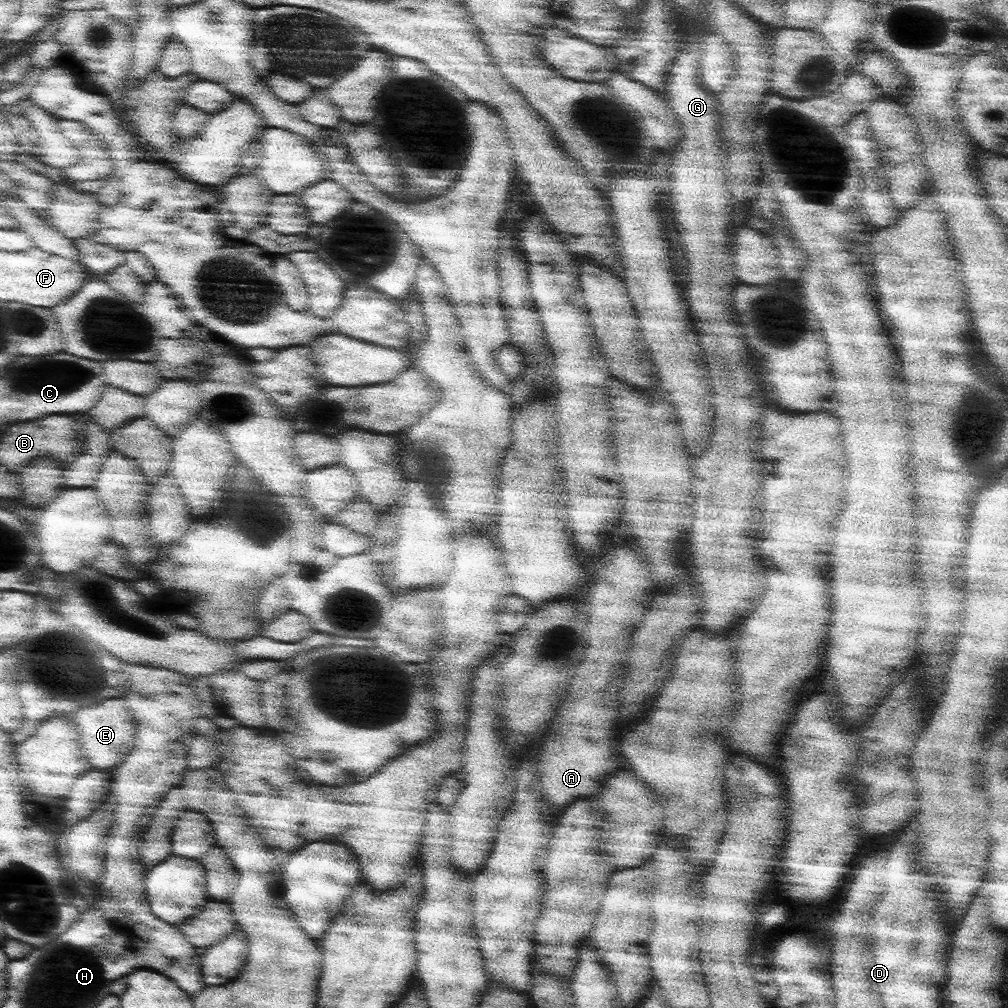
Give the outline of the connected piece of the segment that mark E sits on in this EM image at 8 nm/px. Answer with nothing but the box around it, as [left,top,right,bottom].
[74,698,138,771]

